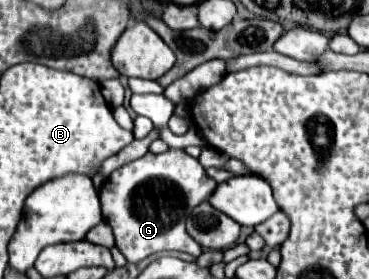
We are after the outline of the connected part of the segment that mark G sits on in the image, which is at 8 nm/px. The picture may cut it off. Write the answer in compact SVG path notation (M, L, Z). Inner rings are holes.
M181 149L161 155L145 153L141 159L113 171L101 187L103 219L111 225L117 249L129 263L139 263L151 253L183 251L201 255L201 245L185 231L185 221L193 207L211 197L217 183L205 173L201 163Z

